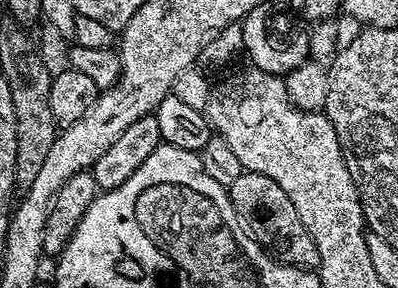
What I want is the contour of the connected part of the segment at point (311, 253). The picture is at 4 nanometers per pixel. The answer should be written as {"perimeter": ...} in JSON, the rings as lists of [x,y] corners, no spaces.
{"perimeter":[[[244,172],[237,175],[229,186],[231,202],[242,219],[255,242],[267,250],[276,261],[283,265],[296,265],[299,269],[314,270],[319,263],[317,243],[313,243],[313,235],[301,223],[301,215],[293,207],[293,202],[281,187],[269,175]]]}

